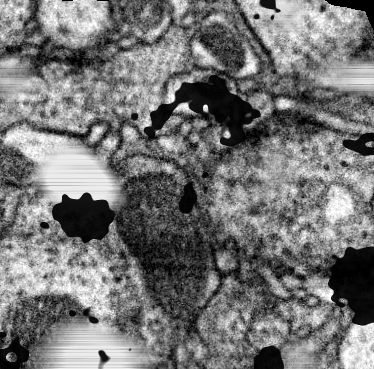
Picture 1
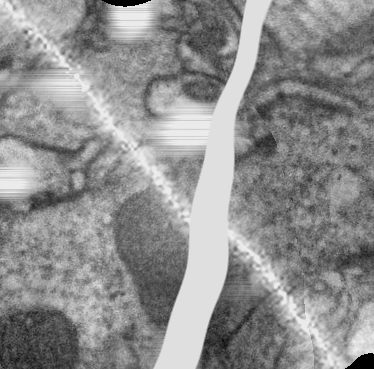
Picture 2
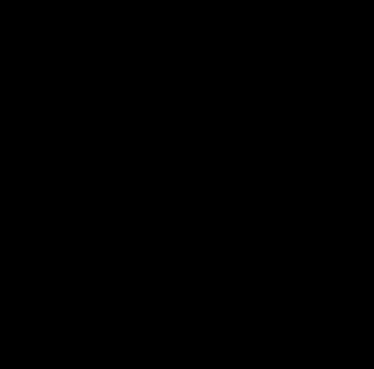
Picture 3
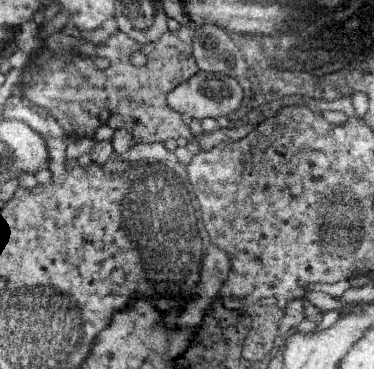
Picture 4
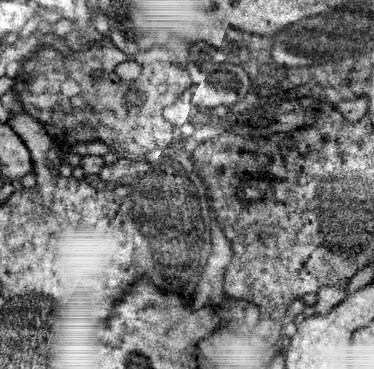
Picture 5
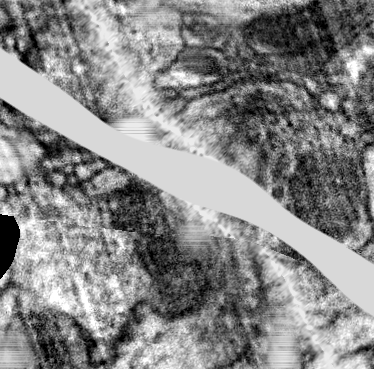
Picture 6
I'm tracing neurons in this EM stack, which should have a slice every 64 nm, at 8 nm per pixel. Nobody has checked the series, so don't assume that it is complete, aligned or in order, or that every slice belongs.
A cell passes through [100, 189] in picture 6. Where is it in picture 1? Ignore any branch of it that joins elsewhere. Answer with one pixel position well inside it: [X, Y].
[174, 144]

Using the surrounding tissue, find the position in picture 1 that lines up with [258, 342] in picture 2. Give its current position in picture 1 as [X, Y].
[226, 317]

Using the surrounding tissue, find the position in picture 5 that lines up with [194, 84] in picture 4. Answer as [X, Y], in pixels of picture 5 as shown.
[187, 95]

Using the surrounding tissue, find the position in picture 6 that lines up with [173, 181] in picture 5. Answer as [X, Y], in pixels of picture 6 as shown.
[152, 213]

